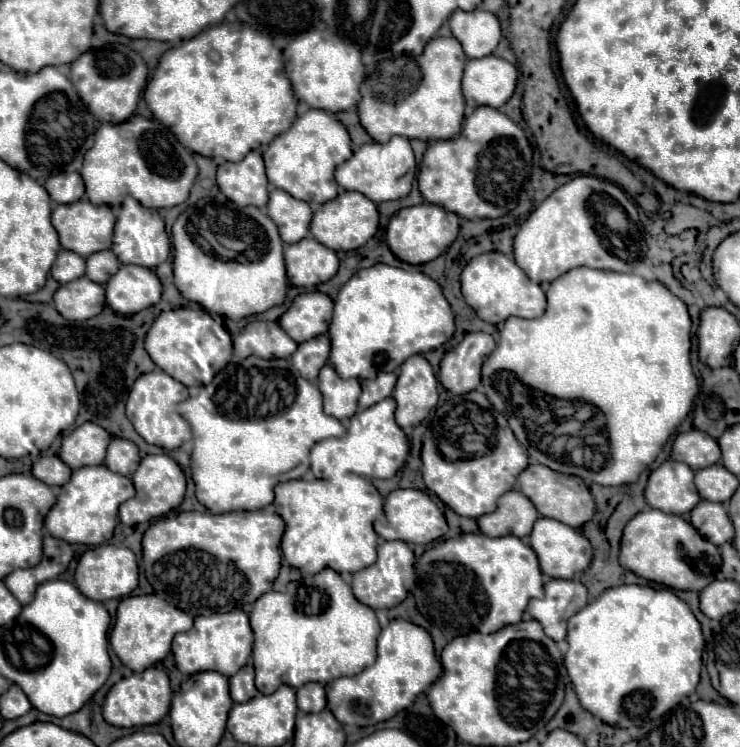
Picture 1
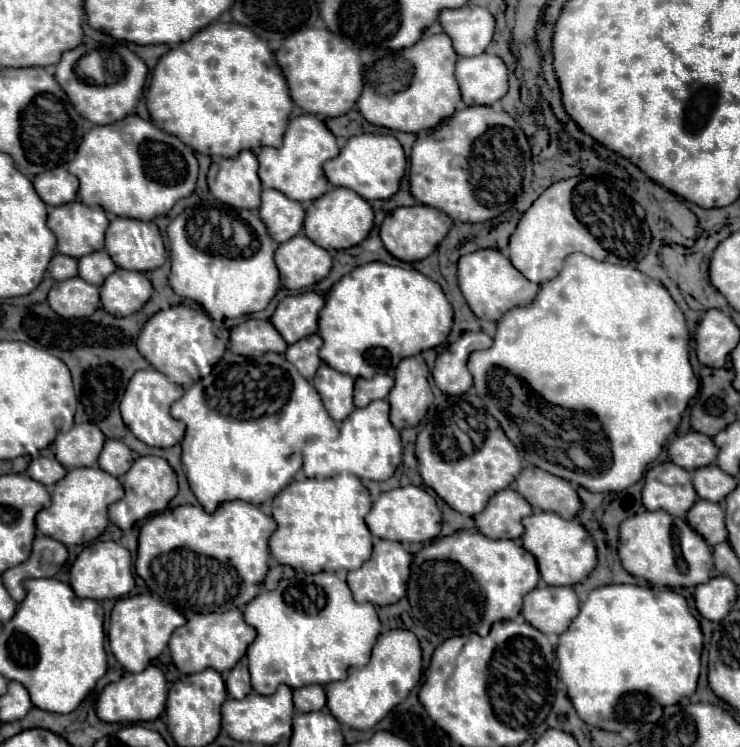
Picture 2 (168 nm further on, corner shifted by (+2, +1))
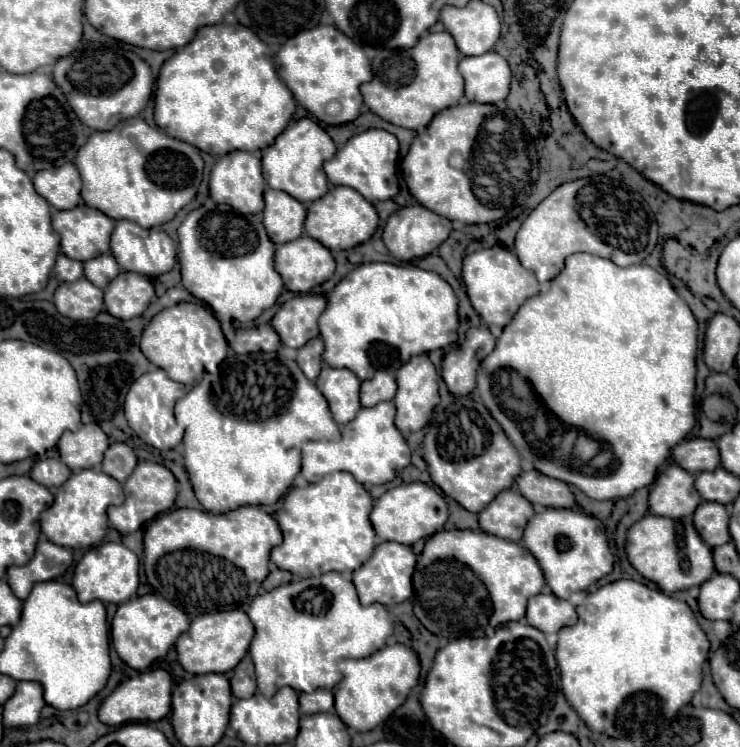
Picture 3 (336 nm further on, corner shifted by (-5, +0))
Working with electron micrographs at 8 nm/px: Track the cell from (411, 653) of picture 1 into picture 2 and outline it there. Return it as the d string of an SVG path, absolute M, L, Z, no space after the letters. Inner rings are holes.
M389 629L377 637L371 661L363 669L351 669L347 681L325 685L327 707L339 723L365 731L407 699L423 673L421 647L409 629Z

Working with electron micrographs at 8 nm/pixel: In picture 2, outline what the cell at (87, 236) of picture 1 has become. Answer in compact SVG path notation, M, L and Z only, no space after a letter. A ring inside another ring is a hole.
M73 201L65 203L65 207L49 207L47 225L57 237L57 251L79 259L103 249L109 221L101 207L87 207L81 201Z

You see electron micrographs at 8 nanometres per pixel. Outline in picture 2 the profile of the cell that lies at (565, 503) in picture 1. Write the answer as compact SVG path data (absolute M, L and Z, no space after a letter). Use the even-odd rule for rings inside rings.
M533 465L521 471L515 479L515 489L533 507L541 511L557 511L563 519L575 519L581 509L581 499L569 481Z

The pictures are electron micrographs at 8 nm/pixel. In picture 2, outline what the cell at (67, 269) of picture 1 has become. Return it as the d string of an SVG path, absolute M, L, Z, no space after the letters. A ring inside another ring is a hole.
M57 253L53 259L51 259L51 263L49 263L49 275L51 275L51 279L55 279L55 281L65 281L65 279L71 279L71 277L75 277L77 275L77 259L73 259L73 257L67 257L67 255L61 255L61 253Z

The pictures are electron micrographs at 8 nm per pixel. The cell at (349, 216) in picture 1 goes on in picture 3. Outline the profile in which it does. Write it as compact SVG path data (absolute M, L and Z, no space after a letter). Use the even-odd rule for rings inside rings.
M334 186L326 192L326 196L312 202L304 222L306 234L314 240L320 240L320 244L324 244L330 250L338 250L338 248L350 250L366 242L374 234L376 226L378 226L378 214L374 206L368 200L364 200L364 196L360 196L354 188L348 186Z

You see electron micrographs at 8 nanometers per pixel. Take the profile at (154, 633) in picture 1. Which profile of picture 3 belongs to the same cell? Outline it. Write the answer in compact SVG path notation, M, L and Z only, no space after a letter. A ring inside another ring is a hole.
M146 594L134 600L128 600L118 606L112 618L112 644L118 656L134 670L146 670L156 658L166 656L176 638L188 630L190 622L184 612L174 604L168 604L162 596Z

